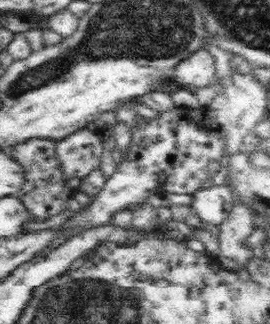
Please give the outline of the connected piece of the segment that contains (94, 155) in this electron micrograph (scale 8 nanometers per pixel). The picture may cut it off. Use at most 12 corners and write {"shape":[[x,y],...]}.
{"shape":[[89,127],[55,141],[64,193],[89,187],[86,176],[108,166]]}

